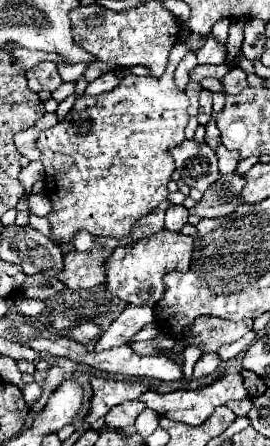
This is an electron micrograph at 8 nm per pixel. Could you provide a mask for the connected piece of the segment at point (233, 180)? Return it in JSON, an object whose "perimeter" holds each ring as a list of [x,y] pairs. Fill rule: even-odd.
{"perimeter":[[[236,173],[220,175],[218,181],[204,191],[202,199],[196,203],[196,207],[190,209],[190,213],[198,217],[224,217],[232,213],[242,203],[240,191],[244,185],[244,177]]]}

